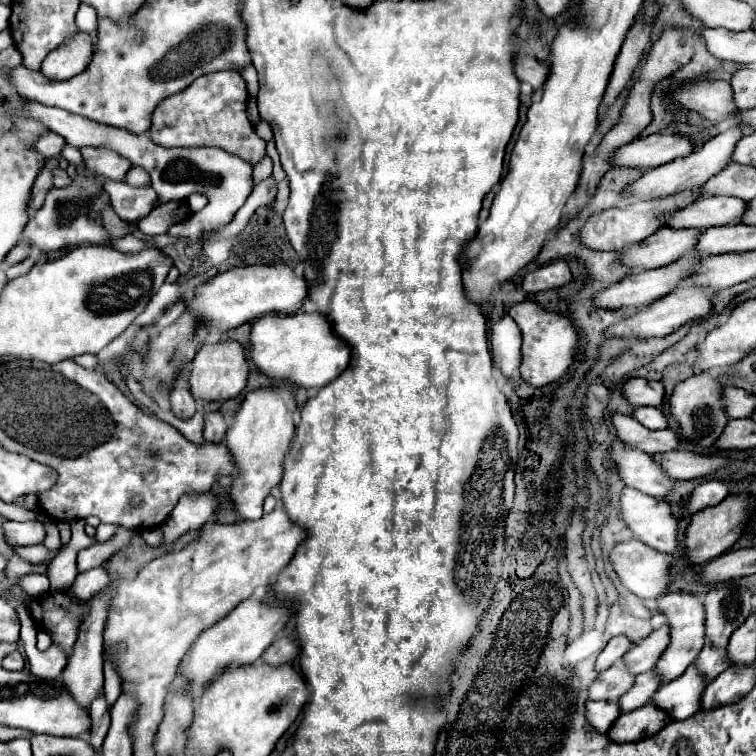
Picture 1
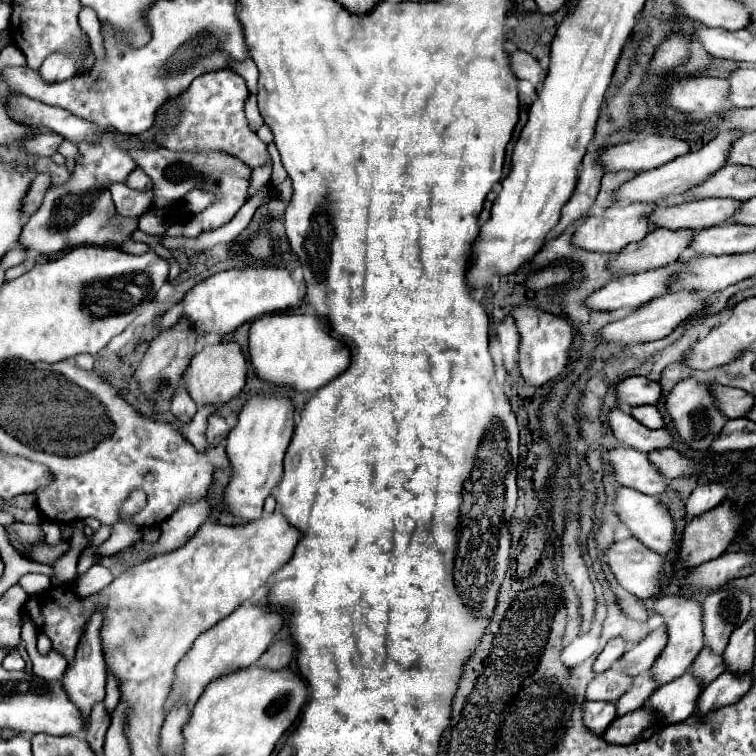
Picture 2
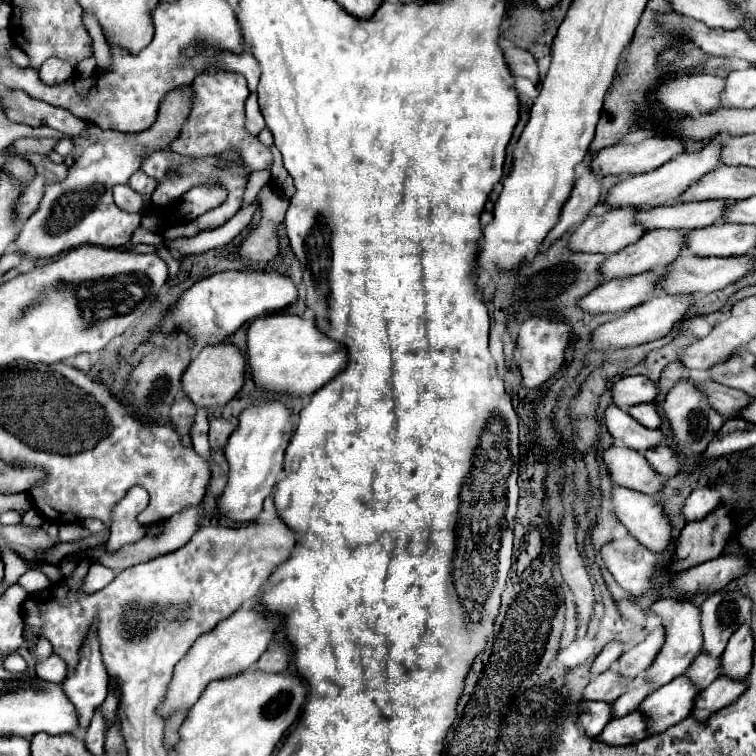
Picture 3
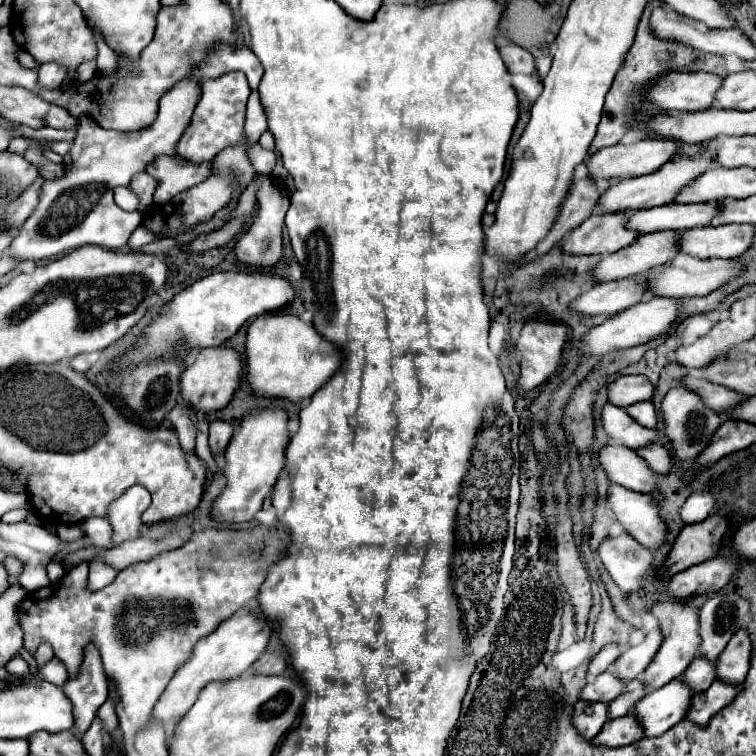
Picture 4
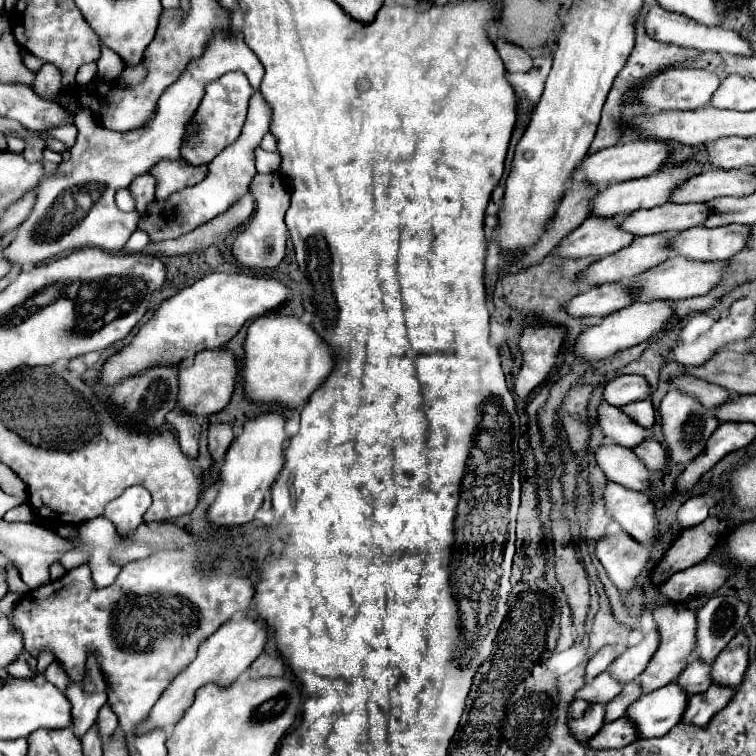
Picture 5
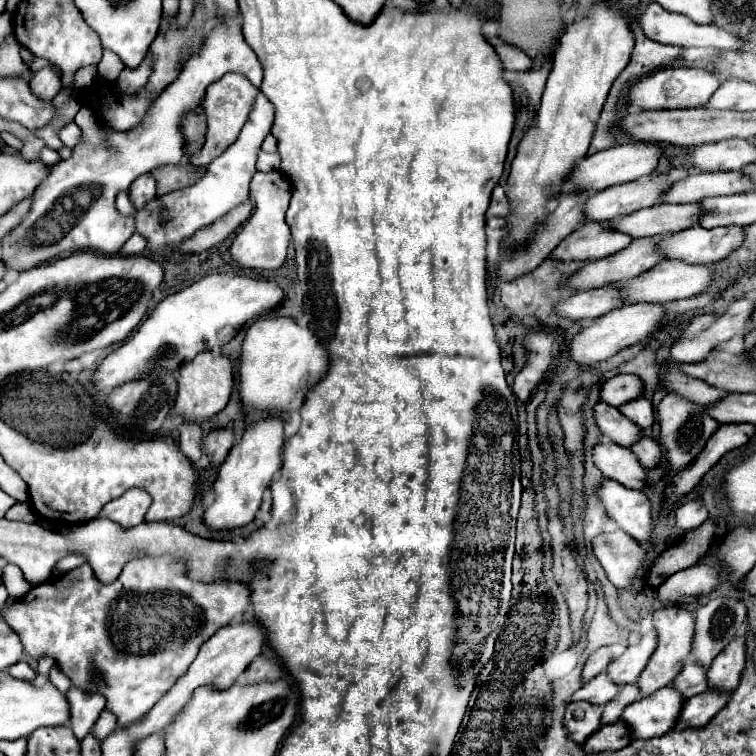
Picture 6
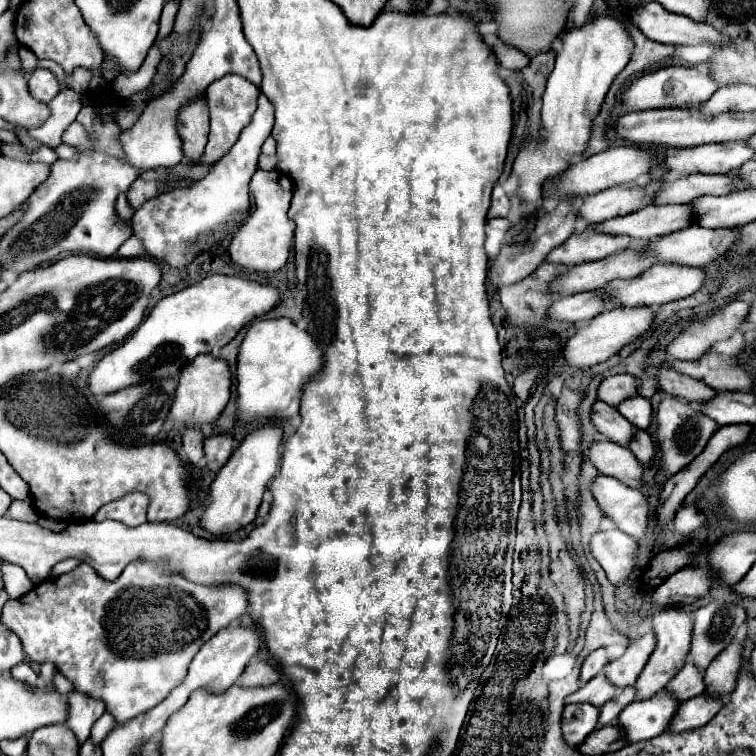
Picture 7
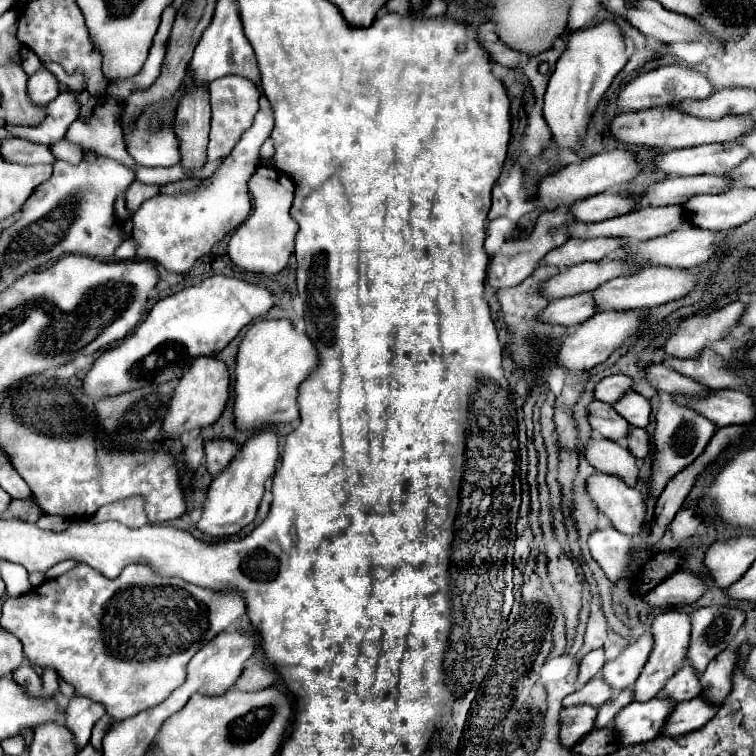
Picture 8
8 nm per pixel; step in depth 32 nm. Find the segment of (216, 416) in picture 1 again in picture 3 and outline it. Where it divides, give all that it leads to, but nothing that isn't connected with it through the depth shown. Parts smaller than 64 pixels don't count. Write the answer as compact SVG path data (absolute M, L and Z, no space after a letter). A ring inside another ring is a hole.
M212 418L210 420L210 446L212 450L224 448L228 442L228 436L234 432L234 426L224 418Z

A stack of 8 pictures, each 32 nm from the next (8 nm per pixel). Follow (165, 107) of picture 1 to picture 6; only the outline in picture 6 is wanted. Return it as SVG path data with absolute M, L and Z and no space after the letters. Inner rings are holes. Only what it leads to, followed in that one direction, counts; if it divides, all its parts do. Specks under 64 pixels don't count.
M224 74L220 80L212 82L206 88L206 96L202 100L206 118L208 118L208 132L206 132L206 144L198 154L186 154L190 164L194 166L208 166L216 156L220 156L230 144L236 142L242 126L248 120L248 114L252 112L252 104L256 98L256 88L248 82L242 74ZM260 150L260 154L258 154L258 170L260 172L272 172L272 170L278 170L278 166L280 166L278 154L266 154Z

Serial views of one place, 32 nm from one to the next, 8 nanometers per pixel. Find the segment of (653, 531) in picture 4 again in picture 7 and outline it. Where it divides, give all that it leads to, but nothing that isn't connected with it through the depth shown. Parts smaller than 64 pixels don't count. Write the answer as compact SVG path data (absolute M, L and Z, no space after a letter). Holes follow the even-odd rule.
M598 474L592 480L592 496L602 512L626 534L642 538L648 526L648 502L636 488L628 488L616 478Z

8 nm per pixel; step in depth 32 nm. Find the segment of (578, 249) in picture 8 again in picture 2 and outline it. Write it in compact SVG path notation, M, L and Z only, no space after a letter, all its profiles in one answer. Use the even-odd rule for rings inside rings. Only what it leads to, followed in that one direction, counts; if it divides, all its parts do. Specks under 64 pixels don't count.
M614 204L610 208L606 208L600 216L588 216L584 218L578 226L576 232L572 234L572 244L588 250L588 252L604 252L604 254L616 254L620 252L624 246L632 244L632 242L640 242L648 232L652 232L654 228L648 226L646 216L658 208L658 206L666 206L662 204Z

